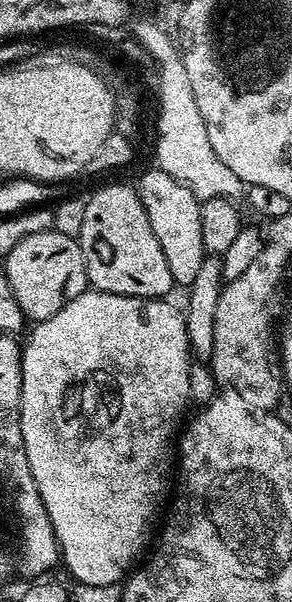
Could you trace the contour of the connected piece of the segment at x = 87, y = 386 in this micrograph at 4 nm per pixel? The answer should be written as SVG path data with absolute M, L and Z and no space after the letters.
M89 288L87 293L78 295L78 299L70 299L70 303L66 303L62 311L50 315L50 319L33 324L28 345L26 341L20 355L22 363L20 426L22 443L26 447L26 459L30 459L30 471L34 475L38 495L46 507L46 515L52 524L52 533L56 536L62 565L72 572L73 582L81 585L120 585L133 572L134 566L141 560L140 552L147 547L148 540L152 537L152 528L156 525L156 512L163 505L165 508L166 498L170 493L168 472L171 469L173 472L174 469L173 441L178 433L176 420L183 415L184 408L189 408L190 405L190 371L194 364L189 350L185 314L180 309L176 310L170 302L171 300L158 297L114 295L103 293L100 289Z

